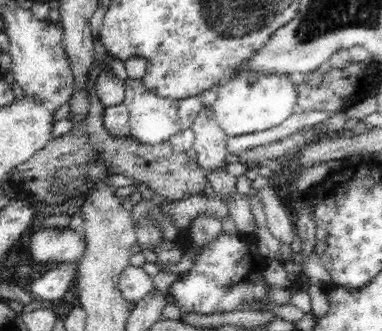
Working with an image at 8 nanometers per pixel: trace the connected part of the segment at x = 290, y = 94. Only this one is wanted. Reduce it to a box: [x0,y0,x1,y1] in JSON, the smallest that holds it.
[211,72,297,136]

